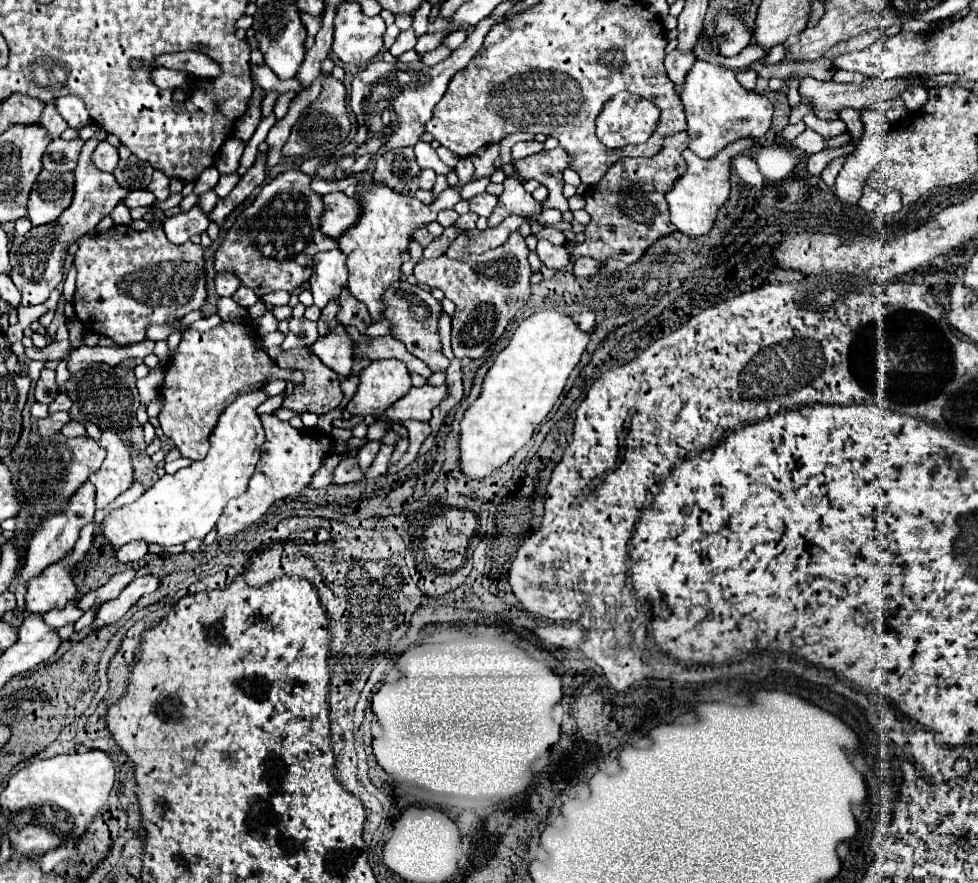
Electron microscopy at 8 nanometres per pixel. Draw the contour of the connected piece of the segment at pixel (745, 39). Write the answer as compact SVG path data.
M721 9L715 15L713 27L713 43L717 45L723 57L735 57L751 43L751 31L735 13Z

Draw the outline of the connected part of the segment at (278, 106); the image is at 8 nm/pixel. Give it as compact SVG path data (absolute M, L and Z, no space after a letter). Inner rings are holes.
M289 91L289 93L285 93L285 95L279 95L279 99L277 99L277 103L275 103L275 109L273 109L277 119L281 119L281 117L287 113L289 103L291 103L291 91Z

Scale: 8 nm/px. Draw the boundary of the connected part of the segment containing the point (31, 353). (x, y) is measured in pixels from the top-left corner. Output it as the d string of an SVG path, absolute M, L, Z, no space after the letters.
M53 341L47 347L31 347L27 349L27 359L63 359L71 351L71 341Z

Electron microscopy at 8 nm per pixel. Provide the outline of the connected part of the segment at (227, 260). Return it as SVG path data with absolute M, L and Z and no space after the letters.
M291 169L265 183L259 195L255 197L255 201L235 219L233 227L227 229L223 243L215 251L215 259L213 259L215 271L235 273L241 285L251 287L257 297L273 291L293 291L301 283L305 283L307 277L311 277L311 257L319 251L337 247L335 239L323 237L323 233L319 233L319 209L323 209L323 203L319 201L319 193L311 191L309 181L311 181L309 175Z

